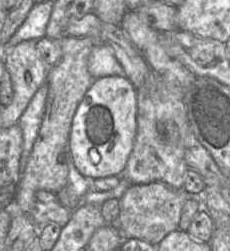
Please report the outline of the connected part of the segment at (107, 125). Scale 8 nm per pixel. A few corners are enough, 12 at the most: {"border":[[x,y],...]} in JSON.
{"border":[[93,81],[69,135],[84,177],[121,177],[136,137],[137,89]]}

